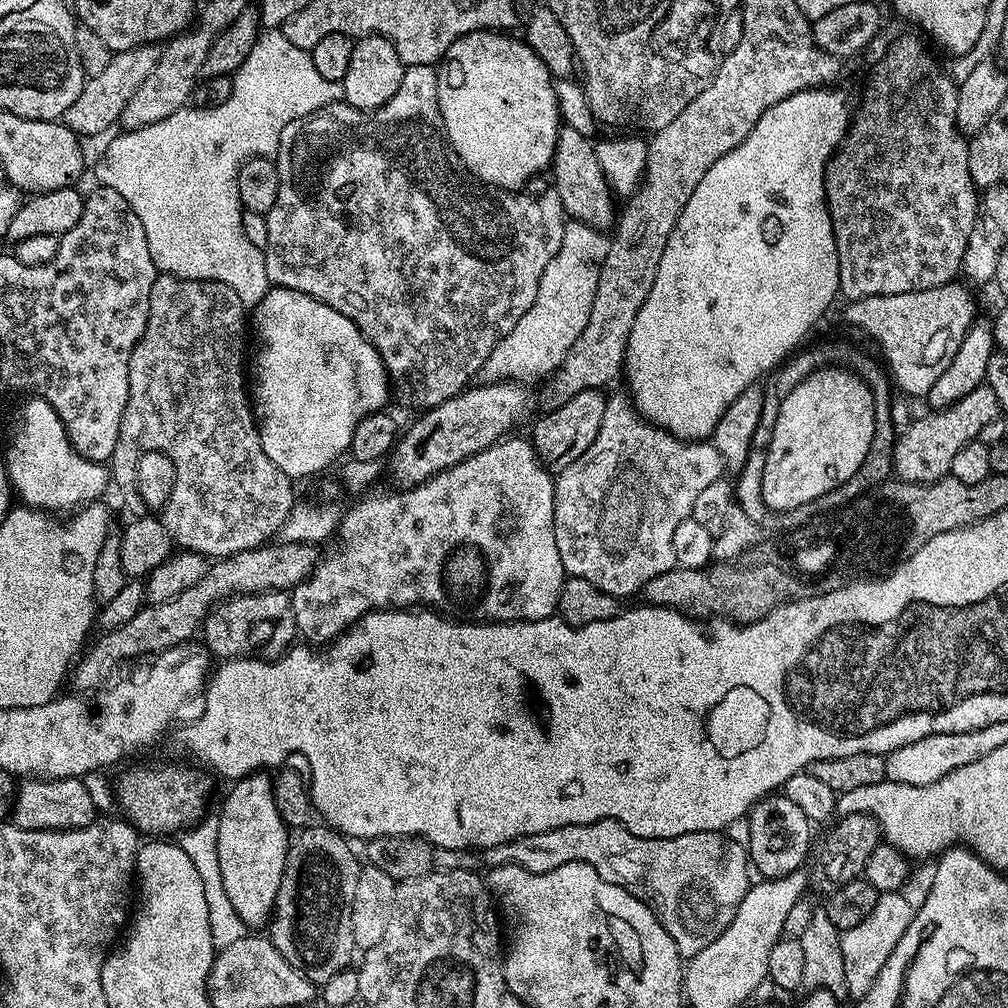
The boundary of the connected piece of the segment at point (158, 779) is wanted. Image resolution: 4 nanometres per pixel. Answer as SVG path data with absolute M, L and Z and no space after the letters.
M140 764L137 768L128 768L117 780L114 780L114 800L122 811L123 819L127 820L137 833L148 838L168 838L171 832L183 833L205 819L208 799L212 796L213 777L199 767L187 768L184 764Z

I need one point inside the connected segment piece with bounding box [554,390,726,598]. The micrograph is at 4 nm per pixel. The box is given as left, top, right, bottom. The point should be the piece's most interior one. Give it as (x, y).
(616, 507)

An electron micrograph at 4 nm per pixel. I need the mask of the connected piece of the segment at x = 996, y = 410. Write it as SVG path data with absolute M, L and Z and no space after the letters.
M987 386L970 390L970 394L958 398L958 402L946 408L928 410L925 413L905 432L903 430L897 435L893 450L892 467L895 475L910 484L933 484L936 480L943 480L951 473L954 454L958 454L958 450L962 450L962 446L966 446L971 440L977 439L986 422L994 422L1002 416L998 398L994 398L994 390Z

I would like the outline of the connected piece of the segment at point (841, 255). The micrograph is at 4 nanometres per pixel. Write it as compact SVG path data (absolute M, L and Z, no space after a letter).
M919 35L916 36L904 36L901 40L894 41L892 49L877 62L876 69L869 74L868 81L864 84L864 93L860 96L860 109L857 112L855 109L851 113L848 134L844 138L844 143L829 158L824 171L824 200L828 204L830 222L834 230L834 242L838 250L839 295L845 296L845 301L848 302L871 296L889 296L890 294L906 294L914 290L930 290L934 286L953 283L964 267L966 242L970 242L970 230L974 230L974 222L978 215L978 189L970 178L970 166L968 165L969 141L956 124L957 81L955 79L952 81L940 69L939 62L924 49L925 41Z

